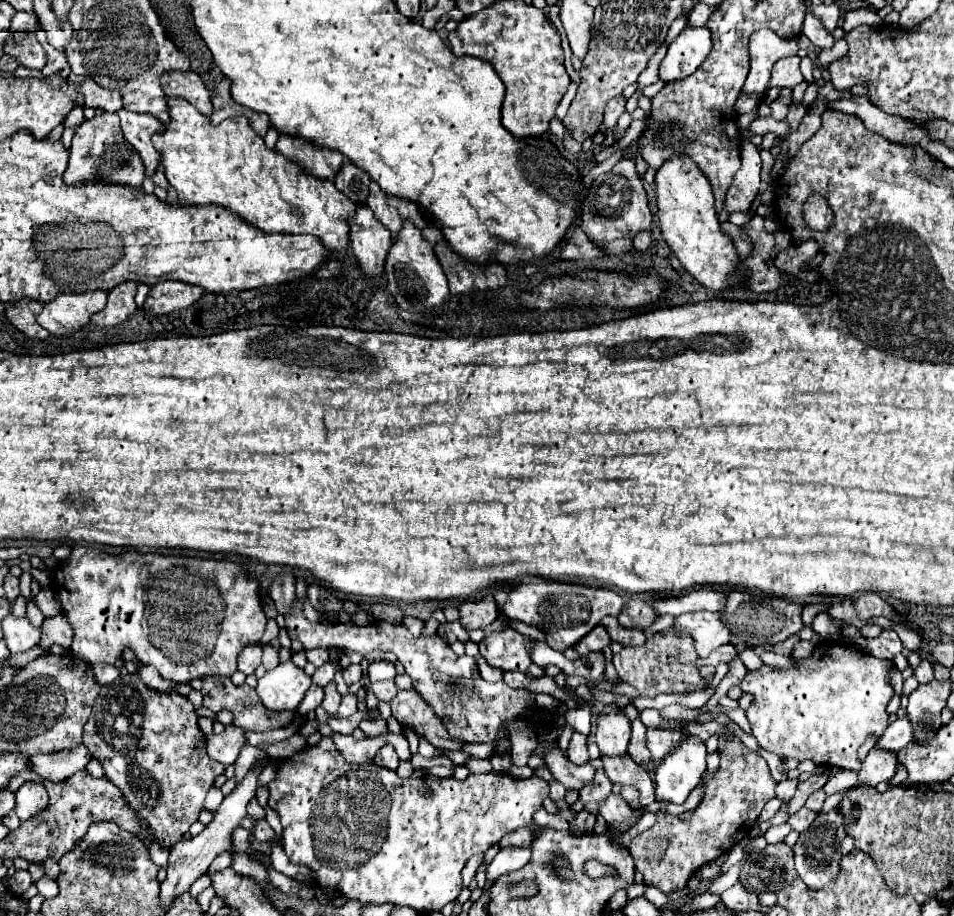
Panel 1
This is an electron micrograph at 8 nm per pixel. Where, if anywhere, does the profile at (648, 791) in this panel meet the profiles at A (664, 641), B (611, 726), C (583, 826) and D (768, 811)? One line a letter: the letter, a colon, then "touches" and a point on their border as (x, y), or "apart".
A: apart
B: touches (614, 757)
C: apart
D: apart

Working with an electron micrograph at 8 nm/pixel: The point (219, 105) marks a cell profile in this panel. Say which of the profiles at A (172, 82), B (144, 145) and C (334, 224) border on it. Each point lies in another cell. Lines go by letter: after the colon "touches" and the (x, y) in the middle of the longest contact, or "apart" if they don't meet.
A: touches (212, 104)
B: apart
C: touches (215, 124)

